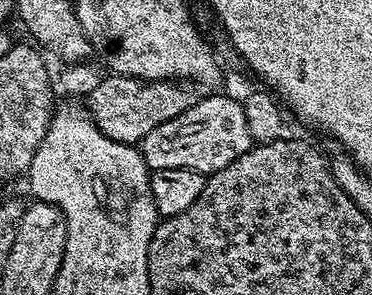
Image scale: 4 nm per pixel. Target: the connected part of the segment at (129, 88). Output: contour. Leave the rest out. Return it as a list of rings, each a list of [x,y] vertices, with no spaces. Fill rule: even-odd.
[[[107,75],[85,99],[85,108],[95,121],[95,126],[109,139],[117,143],[138,146],[153,131],[153,127],[161,127],[161,123],[169,123],[169,119],[177,119],[181,111],[185,111],[197,100],[197,93],[190,89],[190,84],[182,80],[174,81],[140,81],[138,77],[120,77]]]

